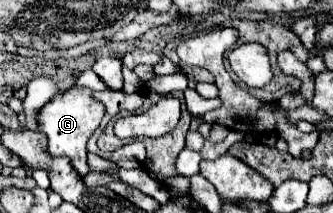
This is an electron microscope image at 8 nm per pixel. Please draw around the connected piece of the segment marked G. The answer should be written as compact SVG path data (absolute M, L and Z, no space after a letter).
M73 87L61 95L55 95L49 103L43 105L43 109L39 111L39 129L41 133L47 135L49 141L49 153L53 157L69 157L73 169L85 177L89 173L87 169L87 149L85 143L89 141L89 137L93 135L93 131L99 127L101 119L105 115L105 107L103 103L99 103L93 97L93 91L87 87Z

